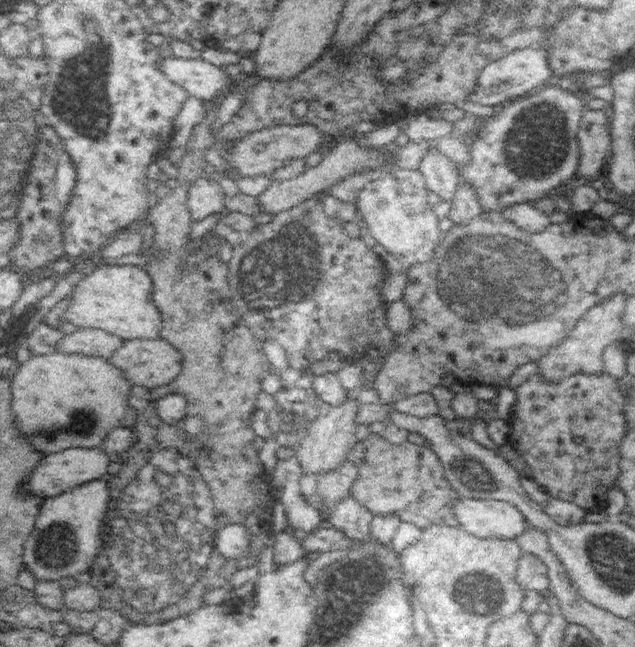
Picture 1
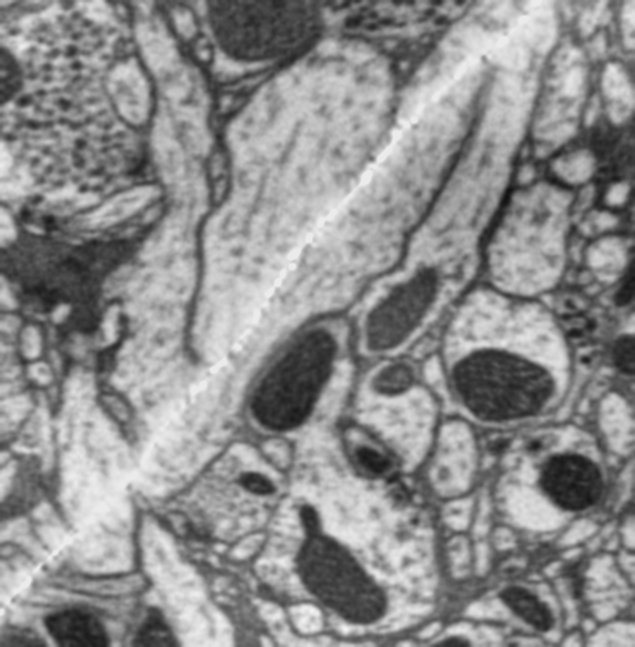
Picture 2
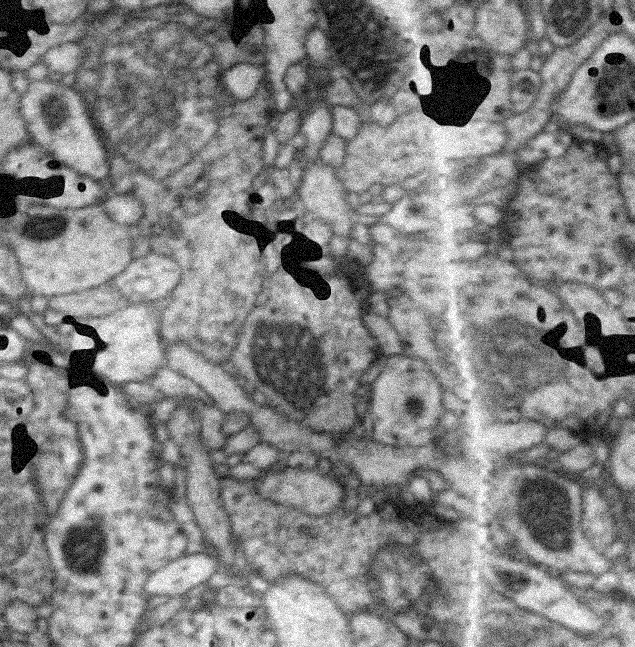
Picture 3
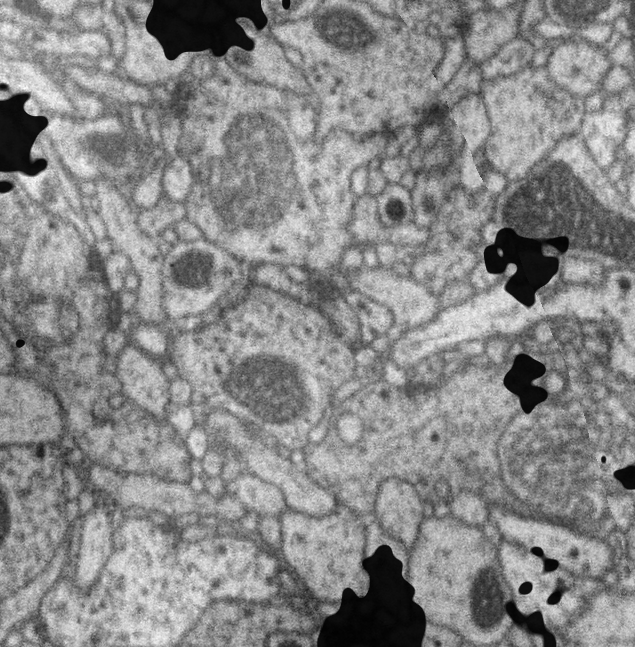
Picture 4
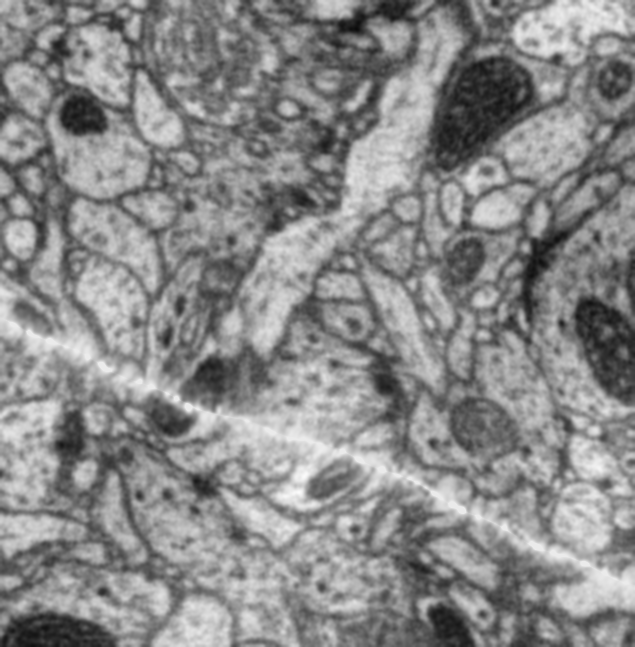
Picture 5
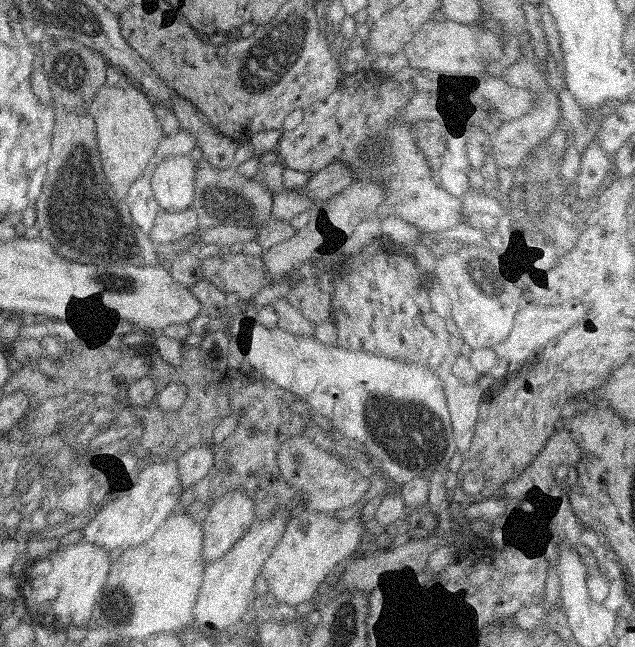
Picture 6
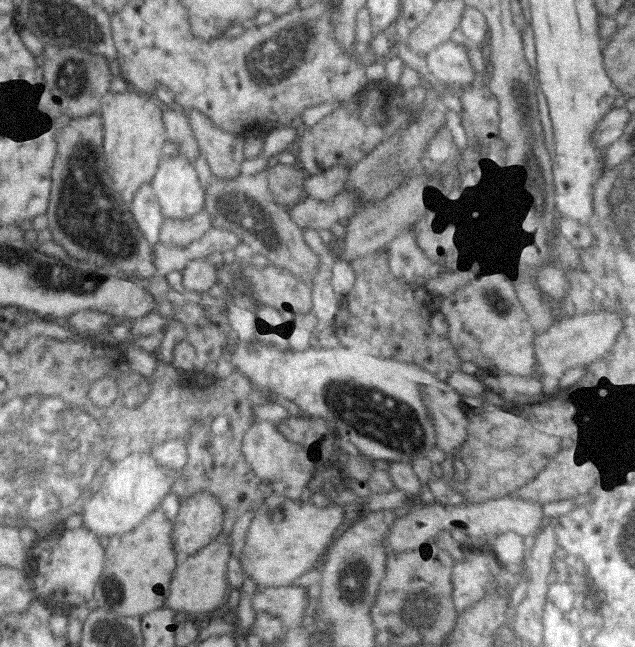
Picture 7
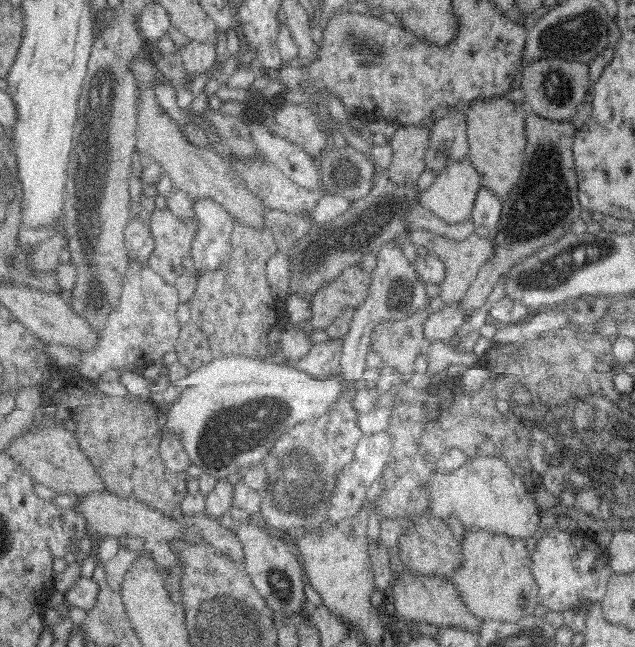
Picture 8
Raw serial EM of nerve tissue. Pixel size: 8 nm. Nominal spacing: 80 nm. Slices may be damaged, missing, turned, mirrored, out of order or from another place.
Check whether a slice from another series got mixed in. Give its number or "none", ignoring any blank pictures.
2

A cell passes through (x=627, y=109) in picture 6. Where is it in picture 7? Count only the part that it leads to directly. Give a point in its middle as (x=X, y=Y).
(x=609, y=128)

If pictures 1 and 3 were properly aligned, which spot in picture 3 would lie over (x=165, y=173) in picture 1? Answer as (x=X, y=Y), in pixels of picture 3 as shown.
(x=177, y=466)

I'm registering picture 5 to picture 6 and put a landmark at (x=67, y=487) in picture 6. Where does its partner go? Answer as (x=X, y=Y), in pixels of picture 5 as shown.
(x=183, y=60)

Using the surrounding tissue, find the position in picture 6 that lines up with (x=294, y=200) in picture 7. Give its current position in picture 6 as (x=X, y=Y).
(x=283, y=190)

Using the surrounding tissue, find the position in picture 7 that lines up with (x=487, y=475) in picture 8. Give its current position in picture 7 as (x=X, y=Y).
(x=138, y=471)

